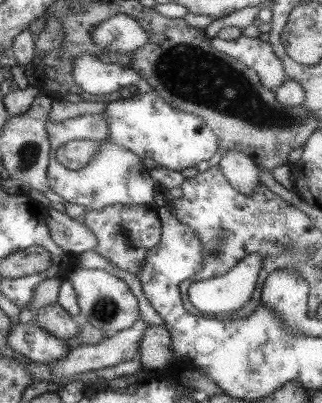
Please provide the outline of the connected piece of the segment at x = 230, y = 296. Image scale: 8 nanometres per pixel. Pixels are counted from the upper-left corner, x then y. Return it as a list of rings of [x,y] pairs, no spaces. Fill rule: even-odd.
[[[251,253],[221,276],[192,282],[188,286],[188,300],[197,310],[208,316],[227,316],[227,312],[241,308],[251,298],[251,294],[255,290],[255,280],[257,280],[257,274],[259,274],[261,267],[262,258],[257,253]]]

